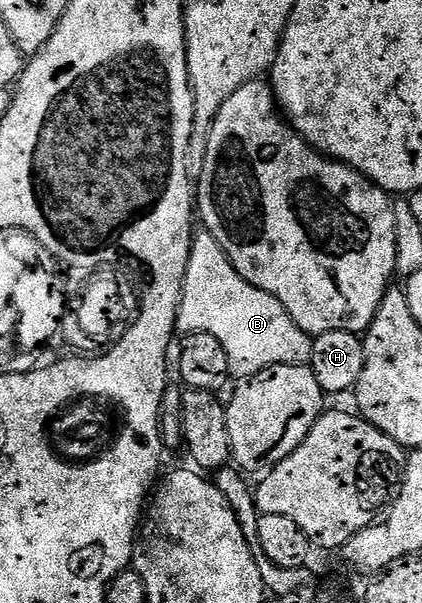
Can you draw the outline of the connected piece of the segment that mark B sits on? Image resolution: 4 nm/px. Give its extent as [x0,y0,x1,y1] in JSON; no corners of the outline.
[175,229,312,381]

